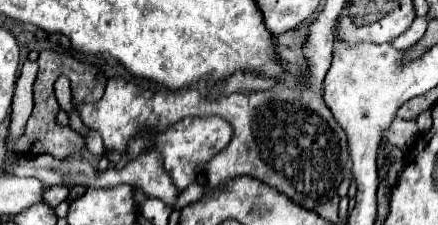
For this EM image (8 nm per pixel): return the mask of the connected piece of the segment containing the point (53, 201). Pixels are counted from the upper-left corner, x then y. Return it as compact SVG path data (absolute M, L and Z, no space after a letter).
M72 186L45 187L43 199L54 209L58 204L67 199L71 188Z

